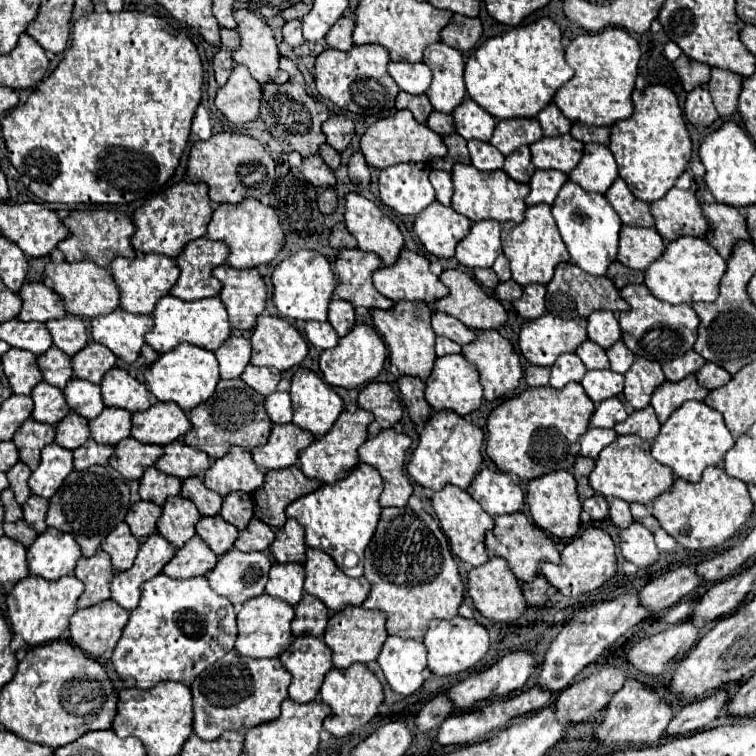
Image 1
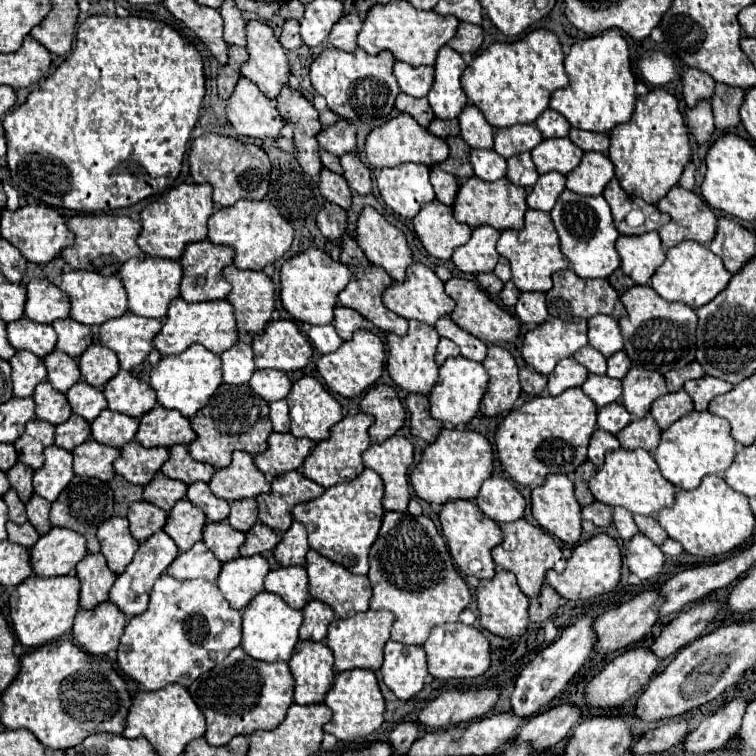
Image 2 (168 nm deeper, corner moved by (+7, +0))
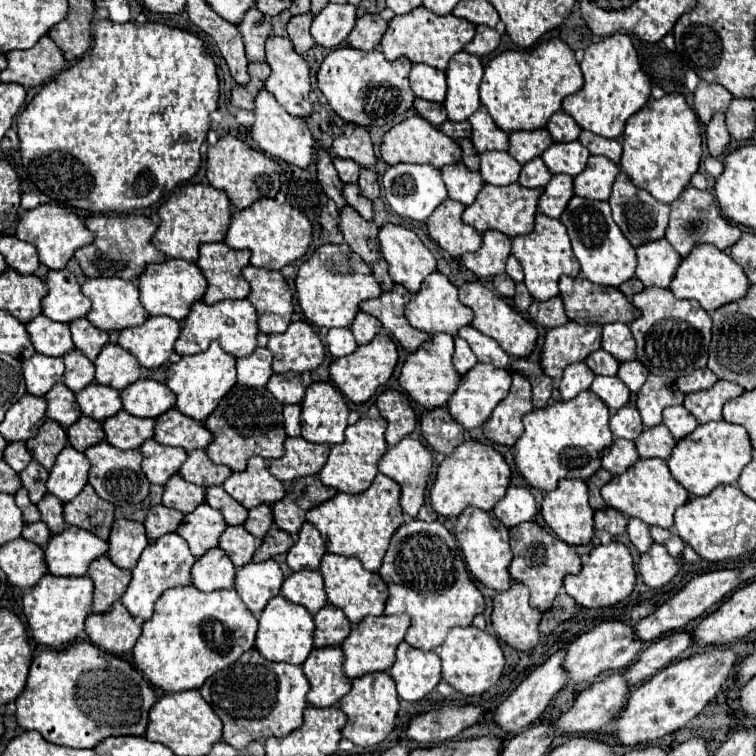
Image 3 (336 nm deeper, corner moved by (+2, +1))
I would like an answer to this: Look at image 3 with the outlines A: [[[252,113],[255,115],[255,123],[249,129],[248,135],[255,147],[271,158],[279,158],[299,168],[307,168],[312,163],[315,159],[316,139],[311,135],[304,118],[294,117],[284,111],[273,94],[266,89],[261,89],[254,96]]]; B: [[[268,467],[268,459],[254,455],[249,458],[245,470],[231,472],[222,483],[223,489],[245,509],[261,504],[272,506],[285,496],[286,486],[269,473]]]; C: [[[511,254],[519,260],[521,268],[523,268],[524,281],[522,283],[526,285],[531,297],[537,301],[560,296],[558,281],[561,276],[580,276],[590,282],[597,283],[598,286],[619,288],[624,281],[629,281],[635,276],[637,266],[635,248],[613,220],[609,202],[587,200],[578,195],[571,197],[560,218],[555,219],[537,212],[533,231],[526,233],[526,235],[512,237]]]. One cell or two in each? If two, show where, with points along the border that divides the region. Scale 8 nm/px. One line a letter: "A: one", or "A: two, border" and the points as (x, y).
A: one
B: one
C: two, border (560, 218), (559, 220), (565, 227), (569, 237), (573, 256), (577, 260), (579, 275)

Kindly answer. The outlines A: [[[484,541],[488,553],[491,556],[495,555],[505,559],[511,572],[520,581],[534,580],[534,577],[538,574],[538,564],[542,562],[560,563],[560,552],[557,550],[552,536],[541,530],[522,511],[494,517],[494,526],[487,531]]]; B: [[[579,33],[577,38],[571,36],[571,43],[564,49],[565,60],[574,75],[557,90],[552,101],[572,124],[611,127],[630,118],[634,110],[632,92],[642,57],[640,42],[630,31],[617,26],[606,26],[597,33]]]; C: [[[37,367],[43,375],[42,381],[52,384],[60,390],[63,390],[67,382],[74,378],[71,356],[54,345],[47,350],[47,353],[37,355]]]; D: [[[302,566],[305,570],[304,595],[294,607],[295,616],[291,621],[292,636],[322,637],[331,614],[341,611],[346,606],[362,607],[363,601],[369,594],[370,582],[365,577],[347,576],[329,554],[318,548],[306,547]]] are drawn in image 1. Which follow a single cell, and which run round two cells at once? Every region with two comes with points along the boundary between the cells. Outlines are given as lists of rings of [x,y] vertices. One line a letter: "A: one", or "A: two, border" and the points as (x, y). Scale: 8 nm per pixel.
A: one
B: one
C: one
D: two, border (304, 593), (314, 595), (331, 613)

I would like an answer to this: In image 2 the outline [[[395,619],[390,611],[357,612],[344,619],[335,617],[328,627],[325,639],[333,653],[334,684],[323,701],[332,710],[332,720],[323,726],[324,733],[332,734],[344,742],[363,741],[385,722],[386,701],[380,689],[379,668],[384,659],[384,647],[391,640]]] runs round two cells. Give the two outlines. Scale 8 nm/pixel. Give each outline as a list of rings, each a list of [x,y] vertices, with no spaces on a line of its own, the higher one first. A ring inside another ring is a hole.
[[[372,610],[357,612],[344,619],[335,617],[328,627],[325,639],[329,651],[333,653],[333,668],[335,673],[346,672],[358,668],[379,671],[384,659],[384,647],[391,640],[391,630],[395,619],[390,611]]]
[[[358,668],[335,673],[334,684],[323,701],[332,710],[332,720],[323,726],[324,733],[332,734],[344,742],[363,741],[385,722],[386,701],[379,685],[380,676],[373,670]]]

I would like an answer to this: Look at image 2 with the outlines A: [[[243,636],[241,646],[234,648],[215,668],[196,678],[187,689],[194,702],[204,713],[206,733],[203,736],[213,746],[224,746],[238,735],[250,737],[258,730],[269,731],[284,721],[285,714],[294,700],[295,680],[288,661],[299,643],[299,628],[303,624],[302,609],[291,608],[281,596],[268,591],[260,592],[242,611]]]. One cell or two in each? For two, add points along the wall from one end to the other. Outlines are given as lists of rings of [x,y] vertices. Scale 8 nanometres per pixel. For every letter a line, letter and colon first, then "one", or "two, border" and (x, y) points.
A: two, border (241, 646), (246, 653), (256, 659), (269, 662), (280, 660), (286, 662)

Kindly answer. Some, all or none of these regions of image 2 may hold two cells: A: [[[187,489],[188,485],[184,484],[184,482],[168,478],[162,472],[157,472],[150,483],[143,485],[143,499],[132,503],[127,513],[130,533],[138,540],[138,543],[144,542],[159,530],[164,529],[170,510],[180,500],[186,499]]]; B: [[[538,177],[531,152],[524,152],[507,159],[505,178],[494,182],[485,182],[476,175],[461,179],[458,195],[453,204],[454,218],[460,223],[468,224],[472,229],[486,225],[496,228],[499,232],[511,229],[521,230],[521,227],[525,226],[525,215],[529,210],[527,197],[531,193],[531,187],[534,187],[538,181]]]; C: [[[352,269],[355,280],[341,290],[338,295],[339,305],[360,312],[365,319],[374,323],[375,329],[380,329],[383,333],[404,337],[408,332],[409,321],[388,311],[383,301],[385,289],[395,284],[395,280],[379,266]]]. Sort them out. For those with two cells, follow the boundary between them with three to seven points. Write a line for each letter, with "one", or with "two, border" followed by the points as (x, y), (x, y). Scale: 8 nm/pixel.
A: two, border (142, 500), (149, 501), (168, 513)
B: two, border (505, 177), (515, 185), (530, 187)
C: one

